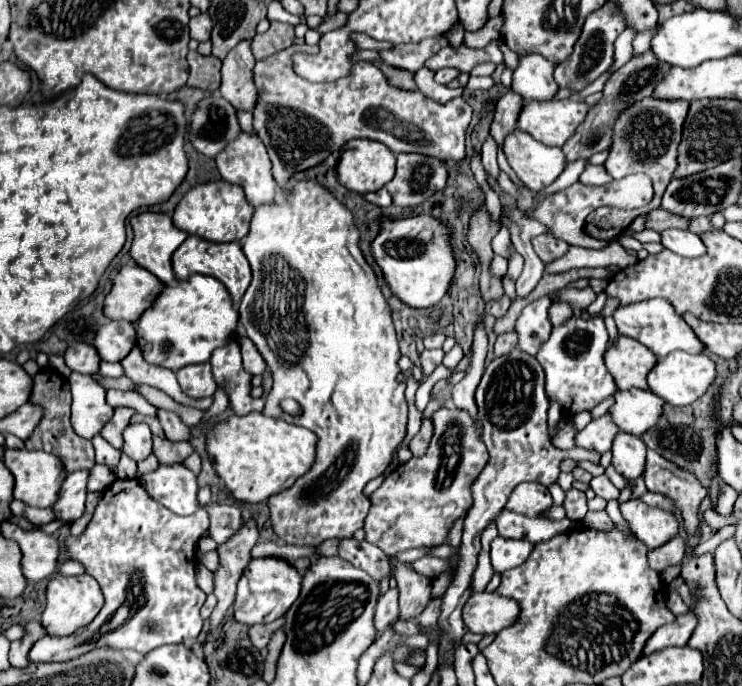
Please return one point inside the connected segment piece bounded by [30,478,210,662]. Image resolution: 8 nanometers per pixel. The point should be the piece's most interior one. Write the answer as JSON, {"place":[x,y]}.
{"place":[130,534]}

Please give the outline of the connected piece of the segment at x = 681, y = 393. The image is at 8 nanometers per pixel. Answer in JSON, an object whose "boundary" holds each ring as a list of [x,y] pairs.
{"boundary":[[[676,350],[676,352],[670,352],[664,358],[658,358],[656,366],[648,374],[648,388],[656,396],[662,396],[662,400],[672,404],[672,406],[688,406],[712,386],[714,376],[716,376],[714,362],[706,354],[692,356],[692,354]]]}

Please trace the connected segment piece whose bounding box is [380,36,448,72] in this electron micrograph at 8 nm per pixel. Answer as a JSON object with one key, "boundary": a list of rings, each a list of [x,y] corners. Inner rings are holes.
{"boundary":[[[438,36],[438,38],[426,38],[422,42],[414,42],[414,44],[396,44],[390,50],[380,50],[380,56],[390,66],[416,72],[418,68],[424,66],[428,58],[432,58],[444,46],[448,46],[446,36]]]}

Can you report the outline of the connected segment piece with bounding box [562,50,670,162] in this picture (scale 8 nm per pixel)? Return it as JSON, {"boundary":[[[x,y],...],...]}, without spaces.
{"boundary":[[[648,50],[646,54],[642,54],[640,58],[632,58],[626,66],[622,66],[618,72],[614,72],[608,82],[604,84],[602,90],[602,100],[590,108],[586,120],[576,128],[574,136],[570,136],[570,140],[562,146],[568,162],[574,162],[578,158],[590,158],[596,152],[602,152],[606,148],[610,148],[612,144],[612,136],[614,136],[614,120],[618,120],[618,116],[622,112],[626,112],[626,108],[634,106],[638,100],[646,98],[652,94],[654,86],[662,80],[662,76],[670,70],[668,64],[662,64],[654,58],[652,50]]]}

